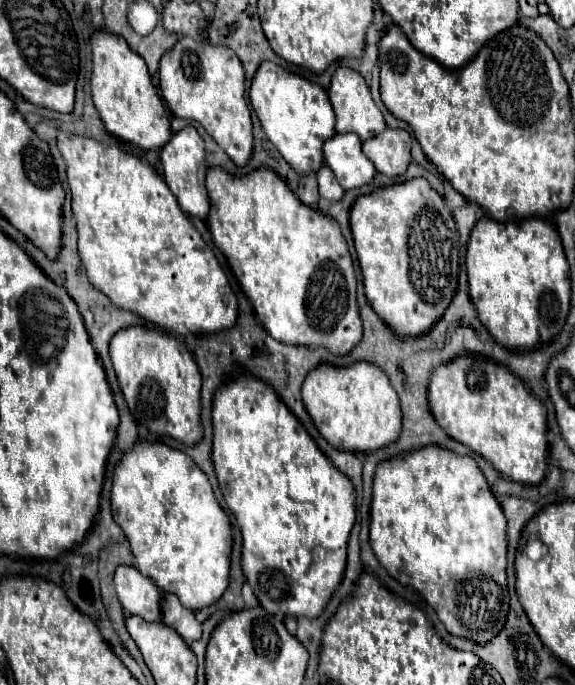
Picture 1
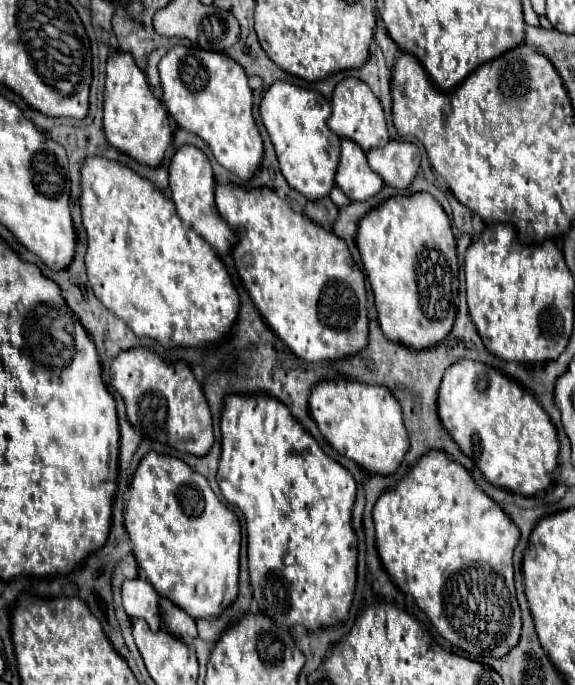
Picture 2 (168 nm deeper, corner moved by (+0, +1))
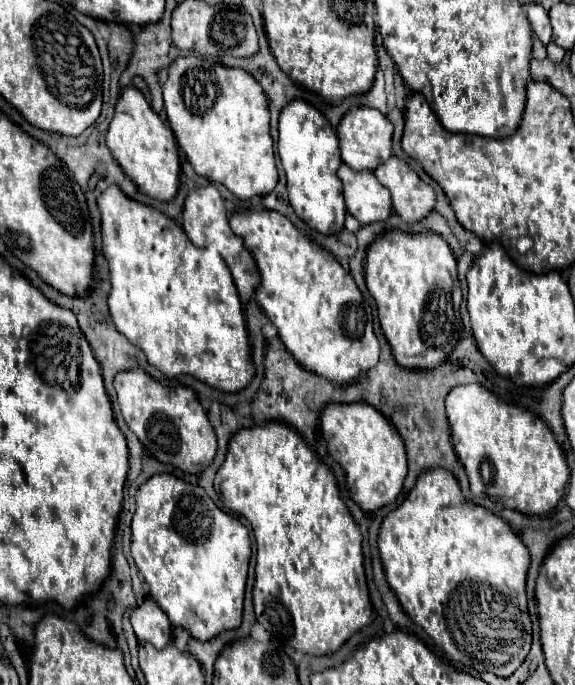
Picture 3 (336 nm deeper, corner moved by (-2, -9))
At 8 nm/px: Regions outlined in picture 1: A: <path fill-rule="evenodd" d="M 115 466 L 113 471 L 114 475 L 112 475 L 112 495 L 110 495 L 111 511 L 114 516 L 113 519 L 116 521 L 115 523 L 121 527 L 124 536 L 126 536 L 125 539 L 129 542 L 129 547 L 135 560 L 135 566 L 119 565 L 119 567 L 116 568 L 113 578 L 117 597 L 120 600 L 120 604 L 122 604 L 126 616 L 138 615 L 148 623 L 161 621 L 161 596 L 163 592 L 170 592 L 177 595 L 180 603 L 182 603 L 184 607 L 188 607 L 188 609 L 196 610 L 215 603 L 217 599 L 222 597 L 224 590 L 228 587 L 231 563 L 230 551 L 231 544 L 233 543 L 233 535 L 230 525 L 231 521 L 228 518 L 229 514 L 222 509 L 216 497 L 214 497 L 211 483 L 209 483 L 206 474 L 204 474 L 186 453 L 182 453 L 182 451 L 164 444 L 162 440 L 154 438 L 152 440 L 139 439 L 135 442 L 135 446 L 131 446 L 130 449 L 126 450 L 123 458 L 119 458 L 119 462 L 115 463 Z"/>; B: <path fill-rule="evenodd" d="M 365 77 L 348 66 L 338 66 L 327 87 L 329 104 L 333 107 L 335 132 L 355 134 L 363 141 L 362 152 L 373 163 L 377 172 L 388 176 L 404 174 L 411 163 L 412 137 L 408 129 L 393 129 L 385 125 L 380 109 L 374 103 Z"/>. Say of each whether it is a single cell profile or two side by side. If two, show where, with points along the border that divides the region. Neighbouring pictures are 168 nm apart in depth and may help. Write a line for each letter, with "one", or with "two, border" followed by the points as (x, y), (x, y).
A: two, border (135, 565), (148, 577), (162, 592)
B: two, border (387, 126), (375, 135), (363, 142)

